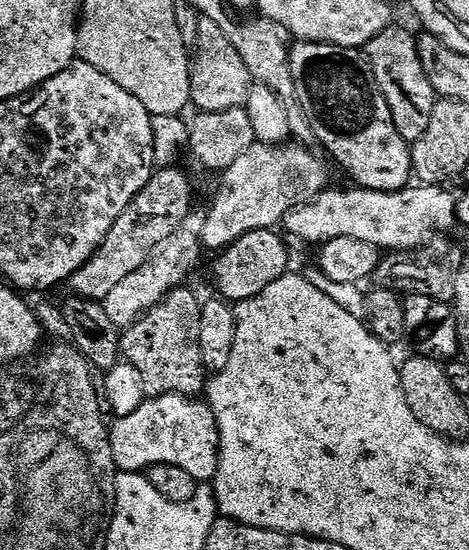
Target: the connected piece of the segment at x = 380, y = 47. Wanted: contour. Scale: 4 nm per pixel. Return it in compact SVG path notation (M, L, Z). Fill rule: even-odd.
M389 28L374 36L374 40L370 40L366 47L366 57L386 104L390 104L394 128L398 128L400 135L411 144L424 135L426 128L430 128L430 116L434 112L438 96L424 74L414 34L408 30L396 29Z

